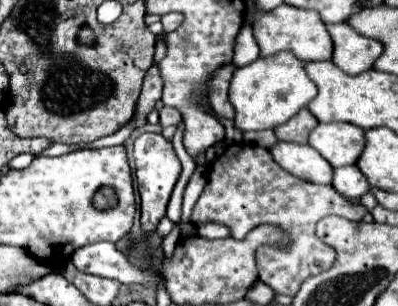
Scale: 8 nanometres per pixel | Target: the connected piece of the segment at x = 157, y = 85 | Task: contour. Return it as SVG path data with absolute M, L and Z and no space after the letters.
M157 41L155 43L155 59L153 59L153 65L149 67L147 75L145 75L145 81L143 81L143 93L137 101L135 110L135 128L142 127L147 122L147 115L149 111L153 109L155 101L161 97L161 91L163 91L163 79L161 79L161 73L159 73L159 63L161 59L165 57L167 53L167 45Z

